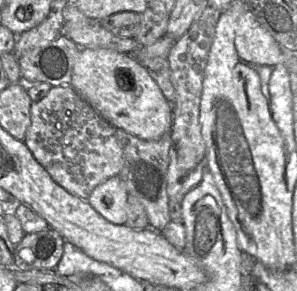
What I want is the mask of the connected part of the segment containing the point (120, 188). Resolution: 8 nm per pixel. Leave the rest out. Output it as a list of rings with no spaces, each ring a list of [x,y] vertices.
[[[115,176],[96,186],[87,201],[107,221],[123,225],[127,220],[127,197],[123,181]]]

